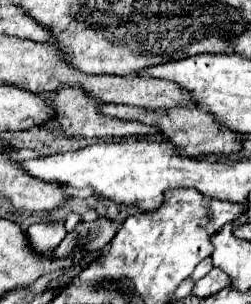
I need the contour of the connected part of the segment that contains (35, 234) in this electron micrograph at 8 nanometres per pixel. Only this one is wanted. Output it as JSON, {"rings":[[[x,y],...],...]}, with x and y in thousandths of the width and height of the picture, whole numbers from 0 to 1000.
{"rings":[[[243,727],[219,734],[139,734],[108,753],[108,799],[147,839],[195,839],[267,773]]]}

